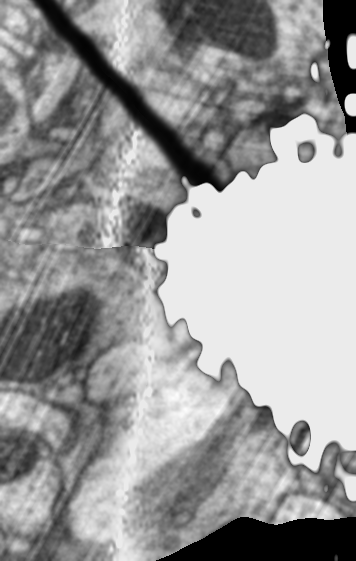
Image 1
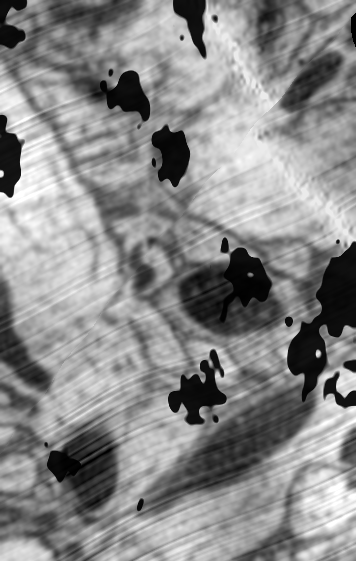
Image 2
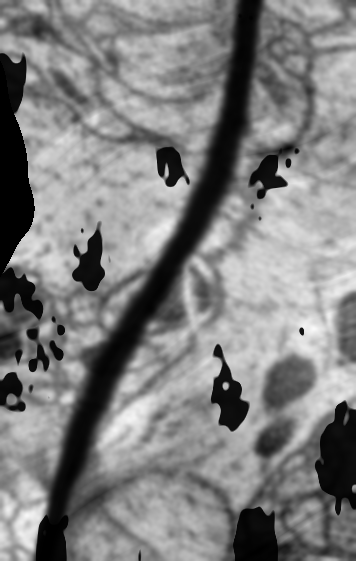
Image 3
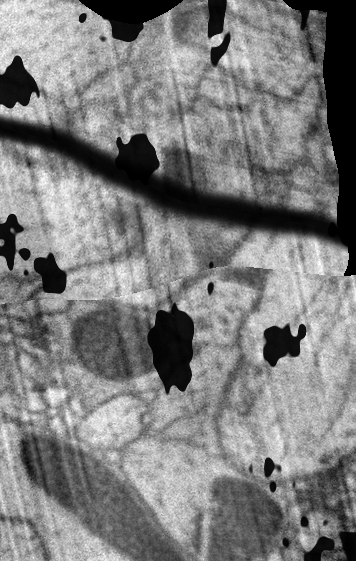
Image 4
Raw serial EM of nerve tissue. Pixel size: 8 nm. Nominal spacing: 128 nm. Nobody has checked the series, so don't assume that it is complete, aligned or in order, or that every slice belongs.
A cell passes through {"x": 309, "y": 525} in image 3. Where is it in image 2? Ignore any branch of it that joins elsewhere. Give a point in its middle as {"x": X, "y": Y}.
{"x": 15, "y": 472}

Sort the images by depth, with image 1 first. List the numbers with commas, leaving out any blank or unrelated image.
1, 4, 2, 3

